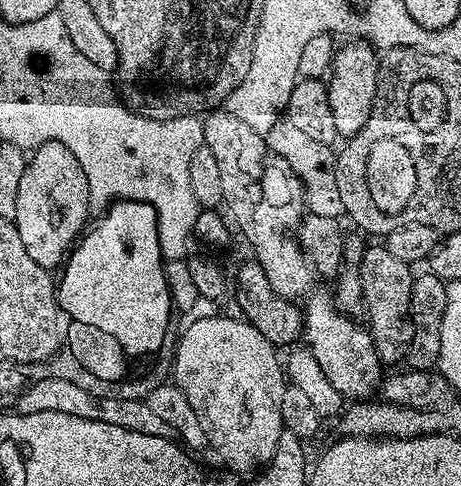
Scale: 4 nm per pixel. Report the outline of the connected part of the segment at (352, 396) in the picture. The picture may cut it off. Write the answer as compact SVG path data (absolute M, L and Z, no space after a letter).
M314 291L304 302L304 340L316 365L328 377L328 385L346 401L366 401L379 390L384 380L384 364L376 353L374 340L365 326L357 327L351 316L341 313L338 304L322 291Z

